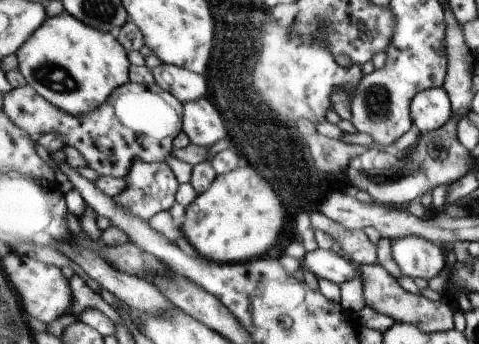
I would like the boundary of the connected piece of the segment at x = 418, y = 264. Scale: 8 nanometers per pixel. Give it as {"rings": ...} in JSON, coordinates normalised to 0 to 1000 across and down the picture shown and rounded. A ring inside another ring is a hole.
{"rings":[[[877,686],[818,698],[818,744],[835,785],[858,811],[912,808],[933,773],[931,721]]]}

